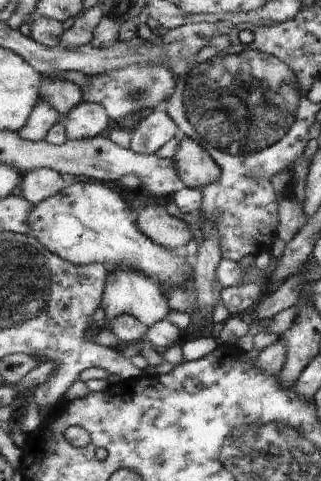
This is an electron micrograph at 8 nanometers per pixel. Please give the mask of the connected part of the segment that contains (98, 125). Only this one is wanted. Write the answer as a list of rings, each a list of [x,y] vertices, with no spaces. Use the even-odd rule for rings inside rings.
[[[81,101],[67,114],[60,114],[59,122],[66,126],[68,138],[74,141],[105,136],[111,130],[107,109],[87,101]]]

